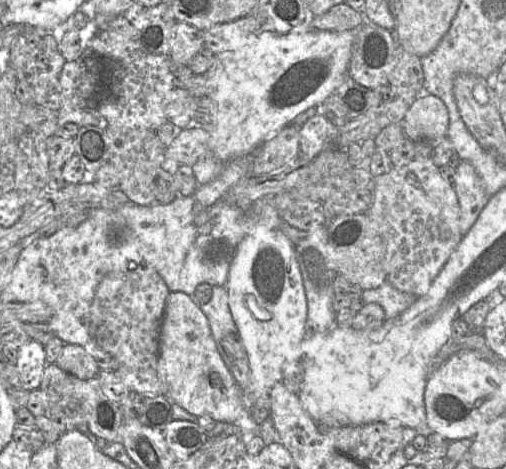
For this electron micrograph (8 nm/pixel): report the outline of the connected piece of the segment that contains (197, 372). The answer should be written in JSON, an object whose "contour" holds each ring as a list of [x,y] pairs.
{"contour":[[[180,291],[168,295],[159,329],[157,371],[162,393],[189,413],[208,415],[216,422],[233,424],[241,433],[255,433],[257,424],[243,406],[241,391],[221,358],[212,336],[208,319],[201,307]]]}

